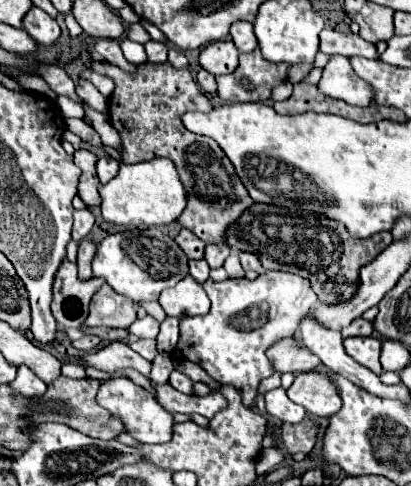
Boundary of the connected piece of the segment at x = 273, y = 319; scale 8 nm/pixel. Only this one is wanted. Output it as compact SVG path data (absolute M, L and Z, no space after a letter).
M267 271L255 281L243 277L215 283L207 279L203 287L211 299L211 311L203 317L181 321L181 337L175 355L201 365L215 381L239 387L239 391L243 391L243 401L253 403L259 381L273 375L265 351L271 343L295 335L301 319L319 299L307 279L281 271Z

